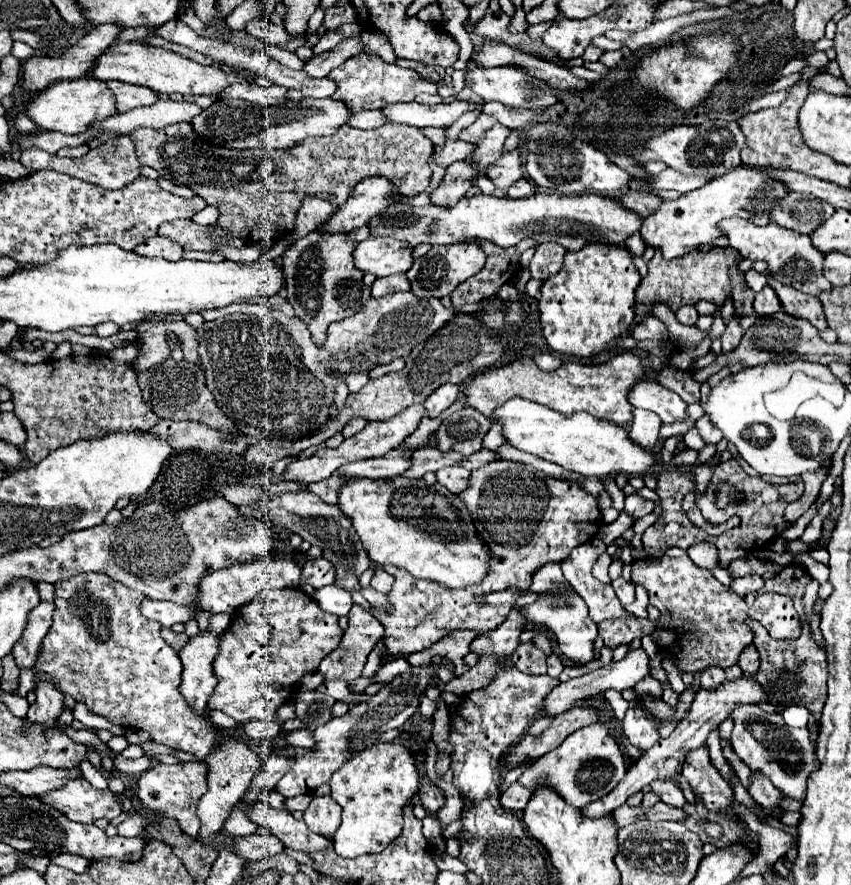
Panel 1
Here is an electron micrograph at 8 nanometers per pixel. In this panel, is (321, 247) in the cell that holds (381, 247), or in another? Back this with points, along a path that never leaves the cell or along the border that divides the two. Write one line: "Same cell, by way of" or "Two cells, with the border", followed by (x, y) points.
Two cells, with the border (359, 243), (355, 247), (353, 259), (356, 268), (359, 268), (364, 273)

